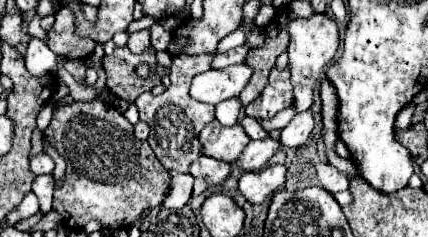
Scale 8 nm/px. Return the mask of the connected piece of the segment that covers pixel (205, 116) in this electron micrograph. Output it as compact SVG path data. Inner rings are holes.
M177 54L177 56L173 56L171 86L161 96L143 92L135 100L141 122L149 124L149 128L151 128L147 142L153 148L159 162L163 164L163 168L169 172L189 172L191 162L201 156L201 144L199 144L197 136L203 130L203 126L207 126L215 118L215 106L189 98L189 80L199 72L211 70L211 60L213 60L213 54L209 54L209 56L207 54L201 54L201 56Z

